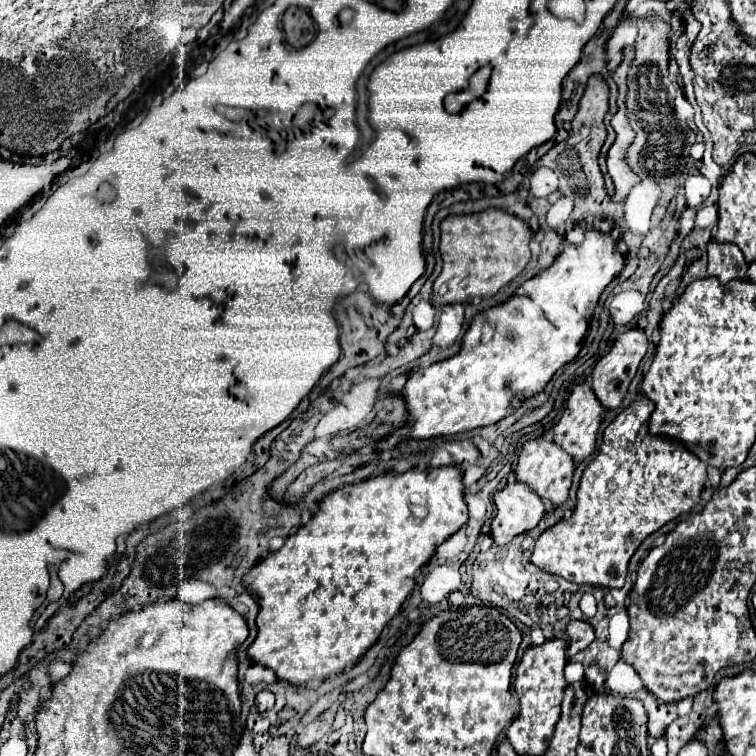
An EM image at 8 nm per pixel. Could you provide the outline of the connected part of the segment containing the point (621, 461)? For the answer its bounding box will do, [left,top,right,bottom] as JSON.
[530,400,706,588]

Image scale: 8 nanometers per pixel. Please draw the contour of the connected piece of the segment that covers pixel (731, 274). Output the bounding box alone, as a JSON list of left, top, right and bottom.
[708,244,748,284]

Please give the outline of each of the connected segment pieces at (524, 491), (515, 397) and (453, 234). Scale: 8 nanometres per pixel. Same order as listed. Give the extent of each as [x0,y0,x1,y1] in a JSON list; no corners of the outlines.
[[490,482,544,546],[402,226,624,440],[434,208,530,304]]

